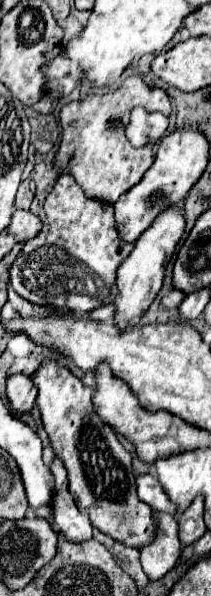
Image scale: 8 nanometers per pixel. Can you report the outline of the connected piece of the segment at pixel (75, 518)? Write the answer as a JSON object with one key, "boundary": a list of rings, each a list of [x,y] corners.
{"boundary":[[[59,457],[51,461],[51,473],[55,477],[55,495],[51,499],[53,509],[53,521],[59,527],[59,533],[67,535],[75,543],[91,539],[91,521],[89,517],[77,509],[73,503],[73,497],[67,489],[67,471]]]}

